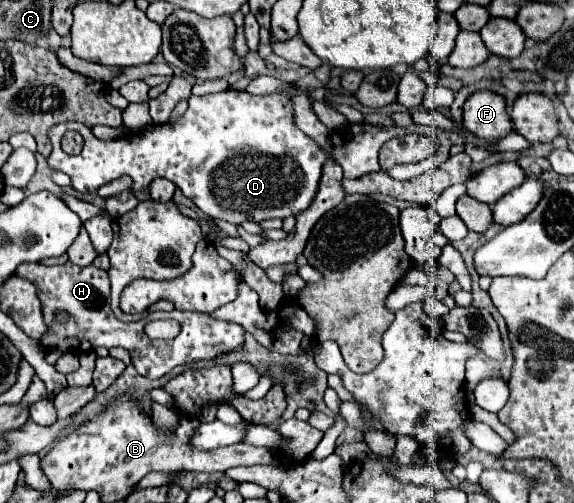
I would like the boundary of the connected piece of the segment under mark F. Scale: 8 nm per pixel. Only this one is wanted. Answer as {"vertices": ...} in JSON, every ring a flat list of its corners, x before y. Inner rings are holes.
{"vertices":[[475,91,463,105,463,127,483,141,505,137,513,129,505,97,493,91]]}

